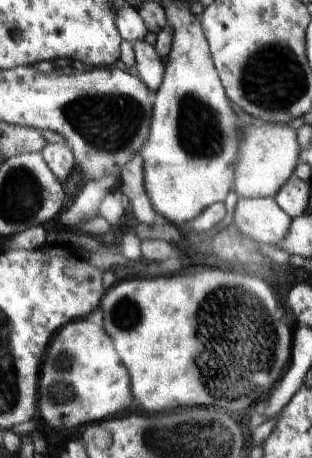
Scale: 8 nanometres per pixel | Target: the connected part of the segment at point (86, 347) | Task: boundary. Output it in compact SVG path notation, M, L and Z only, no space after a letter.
M91 319L69 323L47 351L43 363L39 418L57 429L71 429L125 413L133 403L131 373L107 329Z

